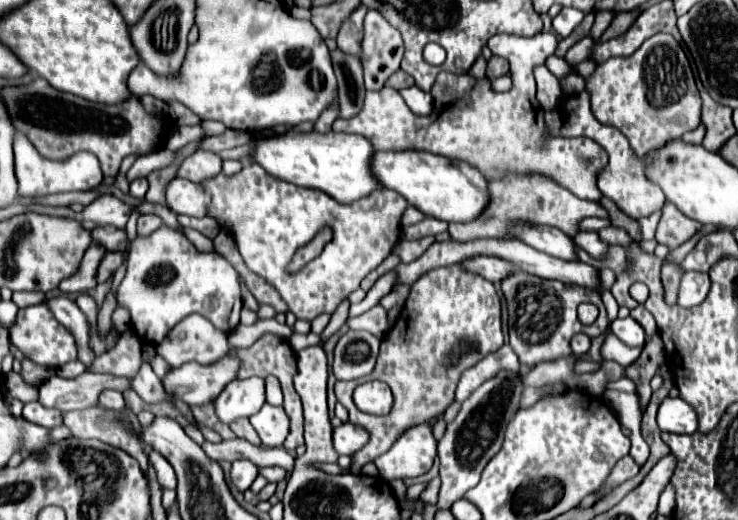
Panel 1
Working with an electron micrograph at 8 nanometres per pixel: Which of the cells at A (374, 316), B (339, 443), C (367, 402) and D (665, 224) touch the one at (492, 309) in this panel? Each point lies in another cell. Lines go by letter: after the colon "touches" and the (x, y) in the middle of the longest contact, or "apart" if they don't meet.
A: touches (387, 332)
B: touches (367, 434)
C: touches (371, 413)
D: apart

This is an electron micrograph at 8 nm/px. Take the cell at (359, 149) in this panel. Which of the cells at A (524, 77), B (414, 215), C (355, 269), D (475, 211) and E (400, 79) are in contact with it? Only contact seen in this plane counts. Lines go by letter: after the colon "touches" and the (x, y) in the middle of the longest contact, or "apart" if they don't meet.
A: touches (357, 133)
B: apart
C: touches (312, 188)
D: touches (374, 172)
E: apart

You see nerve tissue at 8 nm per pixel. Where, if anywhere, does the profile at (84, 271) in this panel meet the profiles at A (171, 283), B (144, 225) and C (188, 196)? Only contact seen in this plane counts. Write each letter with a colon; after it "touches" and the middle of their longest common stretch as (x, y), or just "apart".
A: apart
B: apart
C: apart

